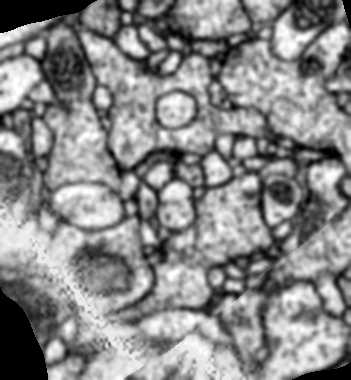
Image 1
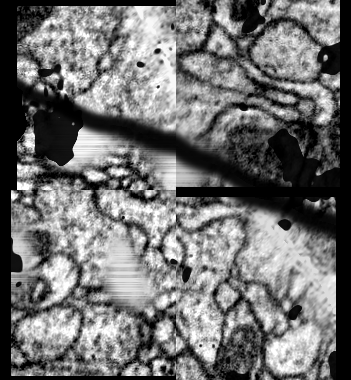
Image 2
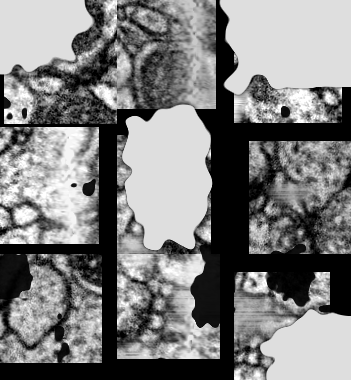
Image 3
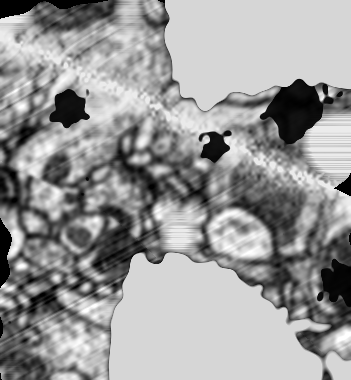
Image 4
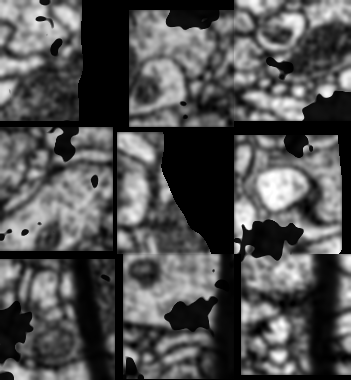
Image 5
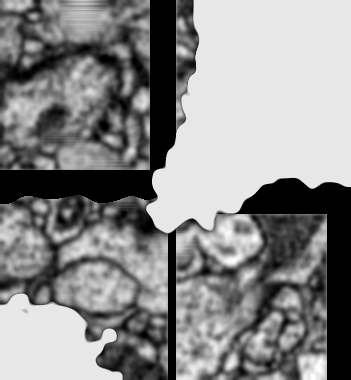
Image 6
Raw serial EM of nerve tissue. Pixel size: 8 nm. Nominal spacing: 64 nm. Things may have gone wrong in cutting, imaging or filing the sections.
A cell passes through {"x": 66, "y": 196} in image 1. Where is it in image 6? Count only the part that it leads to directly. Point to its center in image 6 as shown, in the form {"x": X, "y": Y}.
{"x": 225, "y": 232}

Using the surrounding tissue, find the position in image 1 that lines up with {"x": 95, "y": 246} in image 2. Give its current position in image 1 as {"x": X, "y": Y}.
{"x": 261, "y": 79}

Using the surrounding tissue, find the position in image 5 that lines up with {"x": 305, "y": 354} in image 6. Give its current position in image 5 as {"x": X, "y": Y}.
{"x": 260, "y": 173}

